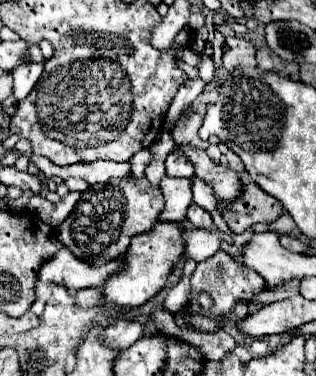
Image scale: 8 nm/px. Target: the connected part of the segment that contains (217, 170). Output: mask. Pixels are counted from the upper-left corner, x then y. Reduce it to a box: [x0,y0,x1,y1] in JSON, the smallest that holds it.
[184,148,240,200]

